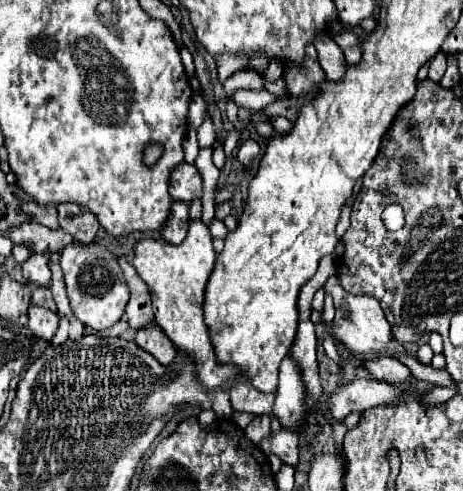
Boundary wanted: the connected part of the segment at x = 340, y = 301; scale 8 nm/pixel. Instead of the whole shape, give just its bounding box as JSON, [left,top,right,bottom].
[324,277,392,353]

